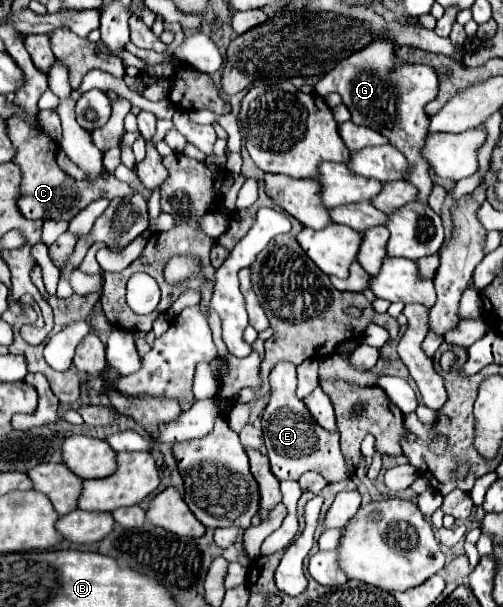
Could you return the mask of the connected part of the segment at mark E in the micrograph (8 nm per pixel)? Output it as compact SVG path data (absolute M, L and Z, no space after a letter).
M278 362L270 372L270 402L262 414L264 442L268 448L270 468L278 480L298 480L304 472L314 470L328 482L338 482L348 476L344 456L340 454L338 438L318 438L328 430L320 430L304 410L304 402L296 396L296 366L292 362Z

